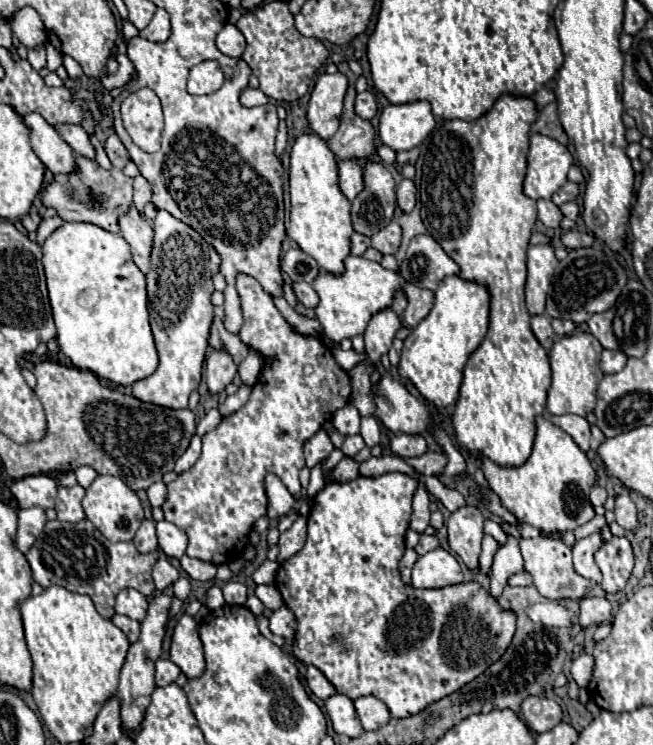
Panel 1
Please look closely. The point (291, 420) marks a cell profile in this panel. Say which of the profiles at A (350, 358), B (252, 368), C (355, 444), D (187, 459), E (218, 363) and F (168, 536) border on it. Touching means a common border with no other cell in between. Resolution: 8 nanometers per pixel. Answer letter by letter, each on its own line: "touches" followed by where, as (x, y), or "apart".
A: touches (337, 362)
B: touches (259, 356)
C: apart
D: touches (196, 460)
E: apart
F: touches (182, 529)

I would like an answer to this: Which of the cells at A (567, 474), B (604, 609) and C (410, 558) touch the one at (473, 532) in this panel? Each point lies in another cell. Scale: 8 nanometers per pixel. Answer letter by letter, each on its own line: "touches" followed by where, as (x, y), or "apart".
A: apart
B: apart
C: apart

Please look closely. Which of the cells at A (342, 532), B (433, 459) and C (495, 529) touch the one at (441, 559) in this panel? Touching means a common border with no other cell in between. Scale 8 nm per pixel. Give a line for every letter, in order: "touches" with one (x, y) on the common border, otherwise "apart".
A: touches (437, 587)
B: apart
C: apart

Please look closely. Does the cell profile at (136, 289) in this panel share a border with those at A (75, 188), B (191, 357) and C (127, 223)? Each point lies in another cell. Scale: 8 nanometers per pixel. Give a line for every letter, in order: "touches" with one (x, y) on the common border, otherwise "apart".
A: touches (94, 225)
B: touches (151, 334)
C: touches (130, 253)

